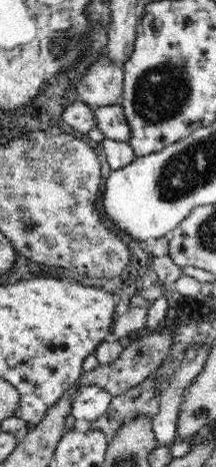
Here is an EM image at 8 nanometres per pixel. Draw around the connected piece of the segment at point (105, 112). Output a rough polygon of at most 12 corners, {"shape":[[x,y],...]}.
{"shape":[[94,108],[96,128],[116,142],[130,140],[124,108]]}

